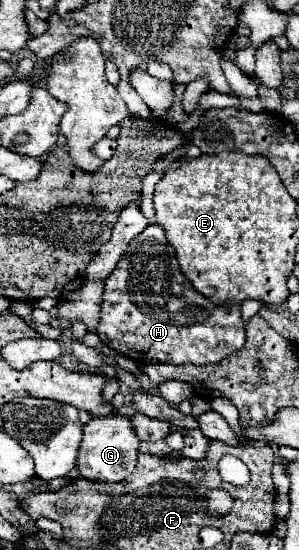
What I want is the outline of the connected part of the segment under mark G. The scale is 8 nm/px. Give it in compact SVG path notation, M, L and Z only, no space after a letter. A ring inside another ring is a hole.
M112 414L106 418L92 418L84 426L84 438L78 450L76 466L80 470L80 476L92 482L122 482L136 468L138 446L140 446L140 440L132 430L130 418L118 416L118 414Z

